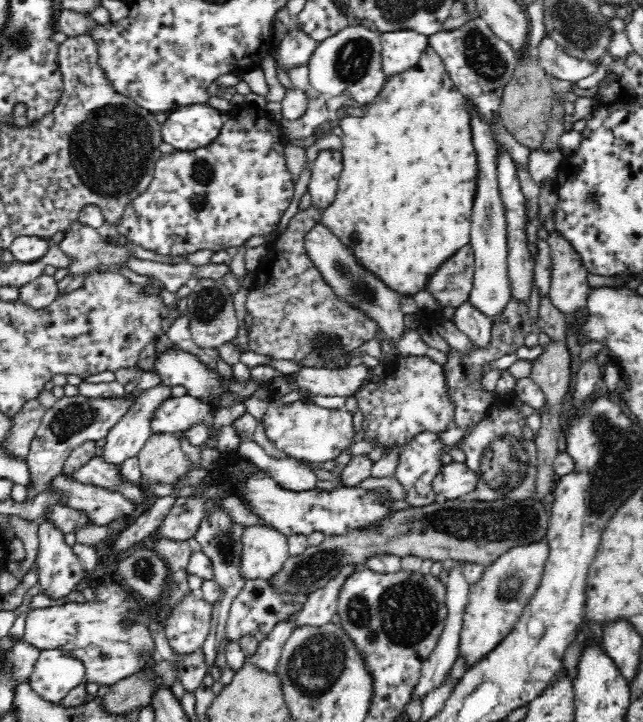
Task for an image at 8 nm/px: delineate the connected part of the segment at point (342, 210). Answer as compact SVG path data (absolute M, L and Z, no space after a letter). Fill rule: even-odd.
M432 45L426 48L420 60L412 68L398 74L398 76L388 78L374 100L375 102L368 106L363 116L345 116L342 120L336 121L343 130L341 138L343 142L344 171L335 200L328 208L323 210L320 223L324 224L336 236L342 247L346 247L351 252L358 266L361 266L363 270L377 278L387 290L395 292L400 299L414 299L418 292L427 290L430 280L438 274L438 270L448 260L452 259L454 254L457 254L458 251L470 243L471 214L476 196L477 154L471 141L469 116L465 109L464 93L454 84L450 72L448 72L444 64L444 58Z

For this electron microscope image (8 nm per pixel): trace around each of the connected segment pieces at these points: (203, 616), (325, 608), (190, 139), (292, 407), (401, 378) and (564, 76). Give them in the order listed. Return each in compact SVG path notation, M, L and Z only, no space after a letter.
M198 589L180 602L178 610L164 622L170 649L180 655L201 650L209 633L211 612L212 606L202 600Z
M365 564L361 566L346 566L346 568L340 570L340 574L338 574L332 582L328 582L324 588L312 591L308 596L308 600L304 602L302 610L294 616L293 627L295 629L310 628L310 626L322 628L322 626L330 624L332 618L334 618L337 613L337 596L340 585L350 573L359 568L366 568L366 566Z
M211 102L177 107L159 126L161 140L176 149L200 148L220 134L225 117Z
M271 399L262 420L268 442L282 454L307 462L318 461L320 464L335 459L352 442L354 430L352 414L344 408L326 409L315 403L282 404Z
M406 355L398 356L385 368L387 378L382 380L382 387L374 387L370 382L355 394L362 414L362 441L378 442L378 446L390 450L410 445L420 434L446 430L448 422L453 420L453 410L447 399L441 366L428 356Z
M545 36L537 44L535 52L537 65L549 76L570 82L590 75L598 64L590 66L586 61L568 56L553 40Z

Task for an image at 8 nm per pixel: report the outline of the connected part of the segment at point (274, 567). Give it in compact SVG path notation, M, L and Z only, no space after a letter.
M247 526L239 534L237 574L242 580L274 577L290 558L288 538L259 526Z

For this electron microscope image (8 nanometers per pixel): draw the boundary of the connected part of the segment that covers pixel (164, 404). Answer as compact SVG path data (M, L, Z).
M183 395L168 397L154 408L150 419L153 433L177 433L192 427L198 422L205 422L210 429L213 420L213 410L197 400Z

